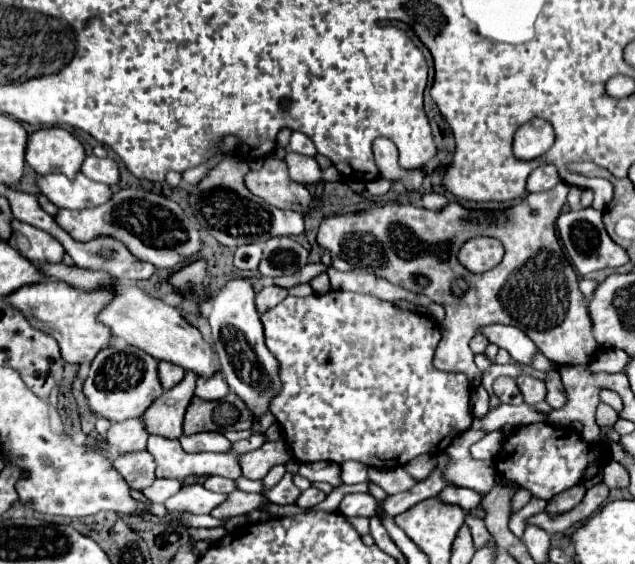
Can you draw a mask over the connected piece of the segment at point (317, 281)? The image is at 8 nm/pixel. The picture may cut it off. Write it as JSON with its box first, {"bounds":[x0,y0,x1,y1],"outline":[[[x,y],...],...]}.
{"bounds":[309,273,331,294],"outline":[[[327,273],[320,274],[320,276],[312,279],[309,284],[316,294],[325,294],[331,290],[331,284]]]}

